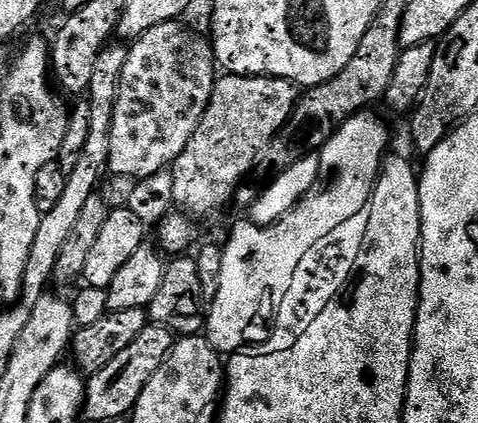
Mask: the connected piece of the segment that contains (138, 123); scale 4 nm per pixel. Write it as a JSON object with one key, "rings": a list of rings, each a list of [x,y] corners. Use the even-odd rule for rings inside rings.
{"rings":[[[180,20],[158,24],[158,28],[150,28],[150,32],[146,32],[128,46],[126,68],[122,68],[108,137],[108,170],[113,174],[139,180],[154,176],[154,172],[169,169],[176,157],[186,148],[190,136],[194,136],[210,104],[210,96],[214,92],[218,77],[212,43],[205,35],[203,38],[202,35],[195,34],[190,27],[183,26],[184,24]]]}

